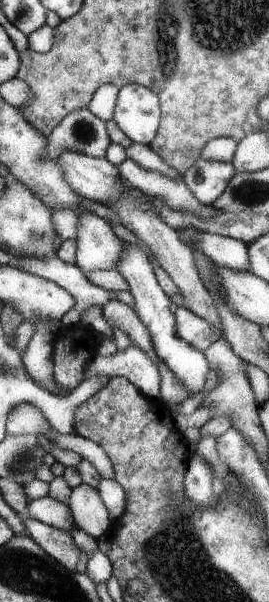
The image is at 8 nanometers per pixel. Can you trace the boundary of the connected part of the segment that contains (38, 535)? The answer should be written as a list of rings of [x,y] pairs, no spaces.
[[[21,516],[27,535],[32,538],[55,562],[74,573],[85,573],[87,555],[80,551],[69,531],[54,529],[32,517]]]

